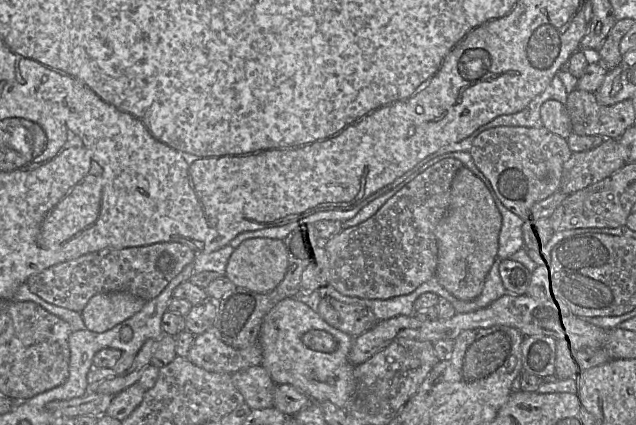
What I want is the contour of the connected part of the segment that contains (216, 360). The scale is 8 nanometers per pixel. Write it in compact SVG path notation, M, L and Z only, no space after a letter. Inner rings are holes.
M212 326L195 336L186 358L209 372L234 374L261 365L263 355L259 343L243 349L228 346L218 337L217 330Z

